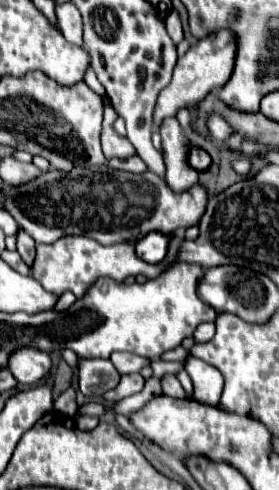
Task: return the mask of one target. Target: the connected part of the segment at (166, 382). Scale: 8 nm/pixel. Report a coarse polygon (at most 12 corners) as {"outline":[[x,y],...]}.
{"outline":[[163,376],[163,394],[177,399],[188,398],[179,380]]}

